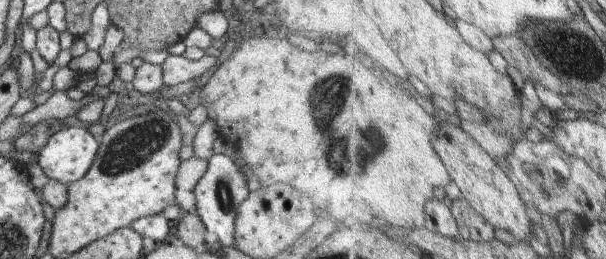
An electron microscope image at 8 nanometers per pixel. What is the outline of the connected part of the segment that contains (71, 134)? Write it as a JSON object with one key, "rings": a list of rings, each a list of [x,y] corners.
{"rings":[[[86,127],[64,128],[50,136],[38,151],[37,164],[49,179],[67,186],[84,176],[98,145]]]}

